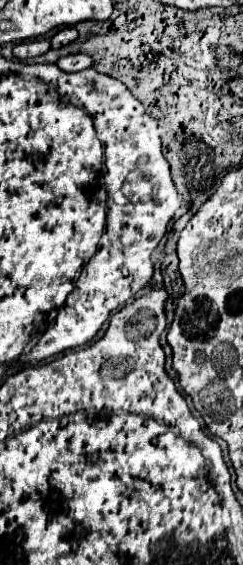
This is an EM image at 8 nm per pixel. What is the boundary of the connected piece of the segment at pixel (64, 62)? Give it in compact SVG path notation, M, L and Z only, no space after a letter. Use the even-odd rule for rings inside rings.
M66 55L66 57L60 57L56 61L56 65L66 73L76 73L76 71L82 71L82 69L90 67L92 59L88 55Z

